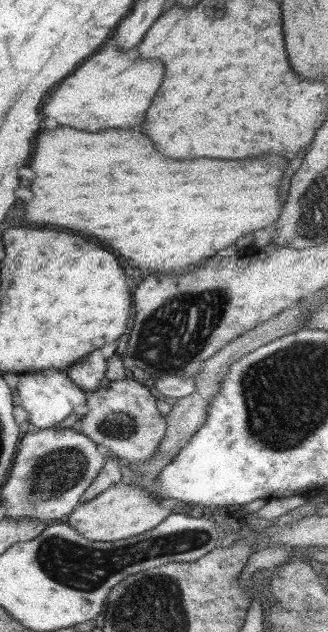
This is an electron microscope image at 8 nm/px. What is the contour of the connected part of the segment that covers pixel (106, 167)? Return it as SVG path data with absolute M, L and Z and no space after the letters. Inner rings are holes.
M67 126L37 136L29 168L37 174L29 186L33 200L25 206L25 220L31 224L65 226L97 238L117 256L129 260L135 268L147 272L173 272L217 250L231 246L247 232L271 224L281 210L277 190L289 160L281 156L257 156L247 160L171 160L159 154L151 140L141 132L99 130L81 132Z

